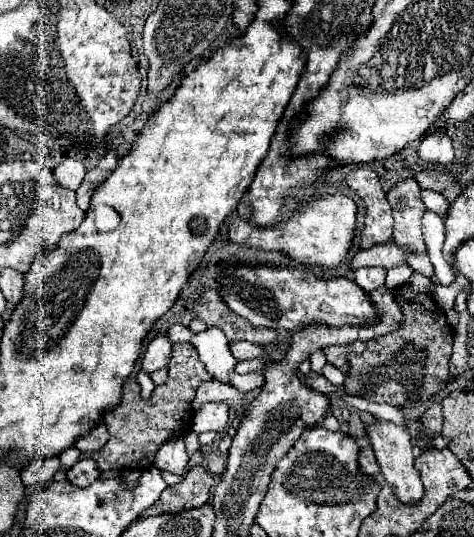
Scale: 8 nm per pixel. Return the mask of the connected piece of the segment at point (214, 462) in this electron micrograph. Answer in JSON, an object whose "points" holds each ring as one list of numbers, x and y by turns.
{"points":[[206,453,206,467,208,471,212,471,214,475,222,475,222,471,226,469,226,463,220,455,214,455,214,453]]}

